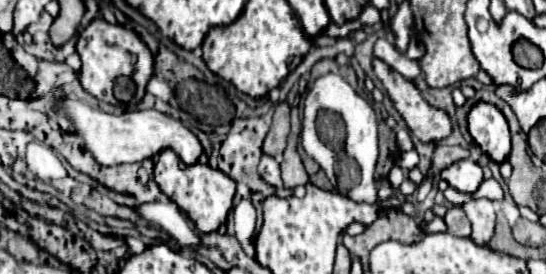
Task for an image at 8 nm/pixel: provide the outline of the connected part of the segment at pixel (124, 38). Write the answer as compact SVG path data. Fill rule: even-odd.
M94 20L86 26L76 40L76 52L82 60L80 84L98 100L112 104L112 90L118 76L128 76L136 84L138 100L142 100L146 92L146 84L154 74L154 58L148 46L138 38L134 30L128 30L120 24L108 24L106 20Z

